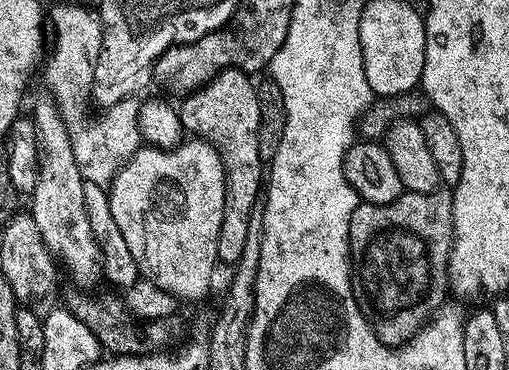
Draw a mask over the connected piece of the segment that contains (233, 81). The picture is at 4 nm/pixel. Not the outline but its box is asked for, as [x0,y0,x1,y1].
[177,68,265,266]

